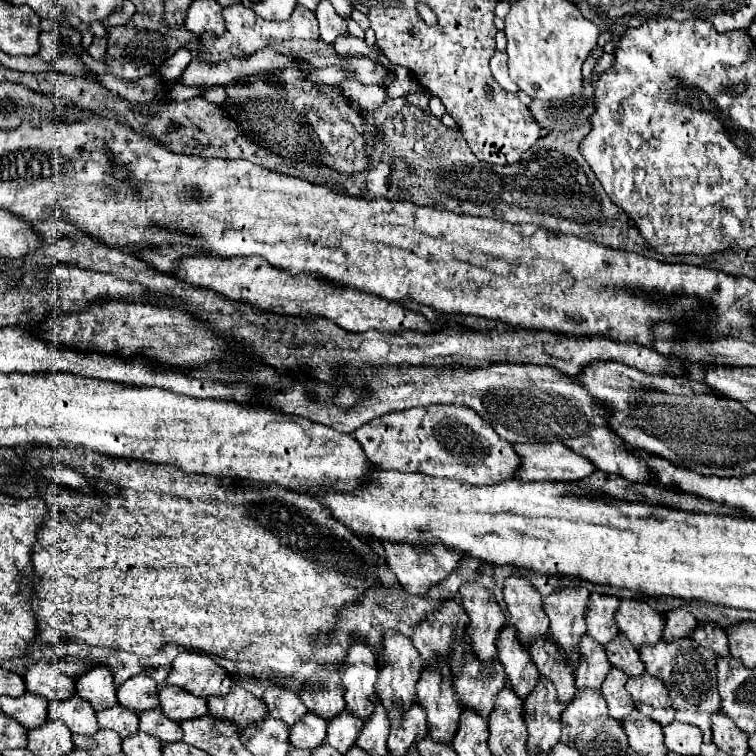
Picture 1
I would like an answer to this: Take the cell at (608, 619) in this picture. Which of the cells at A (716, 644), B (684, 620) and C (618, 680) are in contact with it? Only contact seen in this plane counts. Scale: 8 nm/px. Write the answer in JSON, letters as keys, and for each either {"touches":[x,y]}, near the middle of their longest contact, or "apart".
{"A":"apart","B":"apart","C":"apart"}

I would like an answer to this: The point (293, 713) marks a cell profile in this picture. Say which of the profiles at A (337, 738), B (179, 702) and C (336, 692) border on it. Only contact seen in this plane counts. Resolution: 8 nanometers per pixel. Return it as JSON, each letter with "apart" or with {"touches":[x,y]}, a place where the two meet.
{"A":"apart","B":"apart","C":{"touches":[304,704]}}

